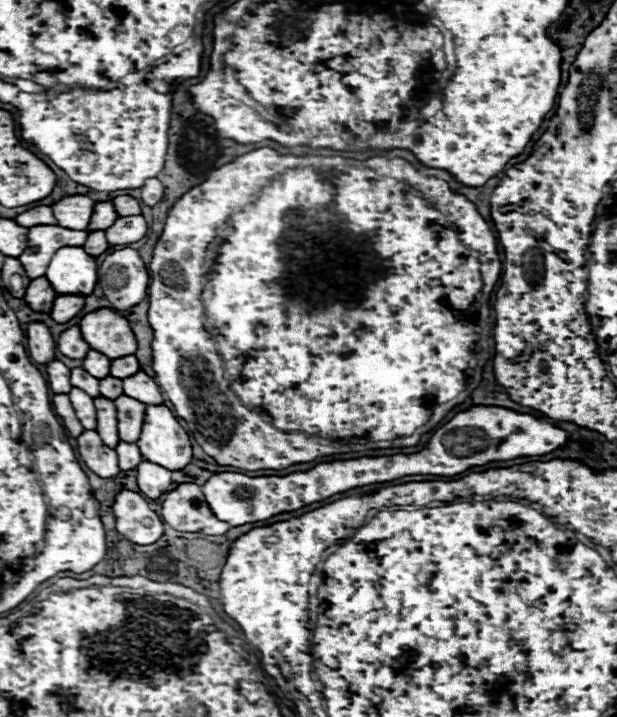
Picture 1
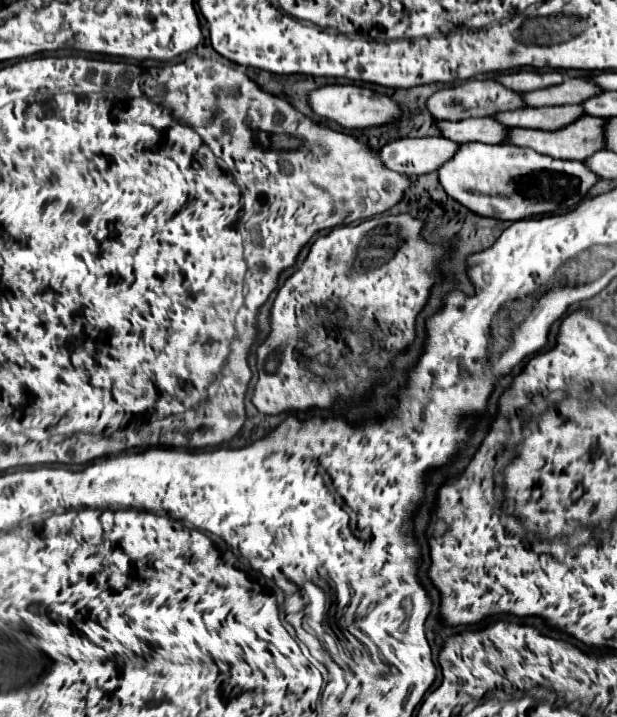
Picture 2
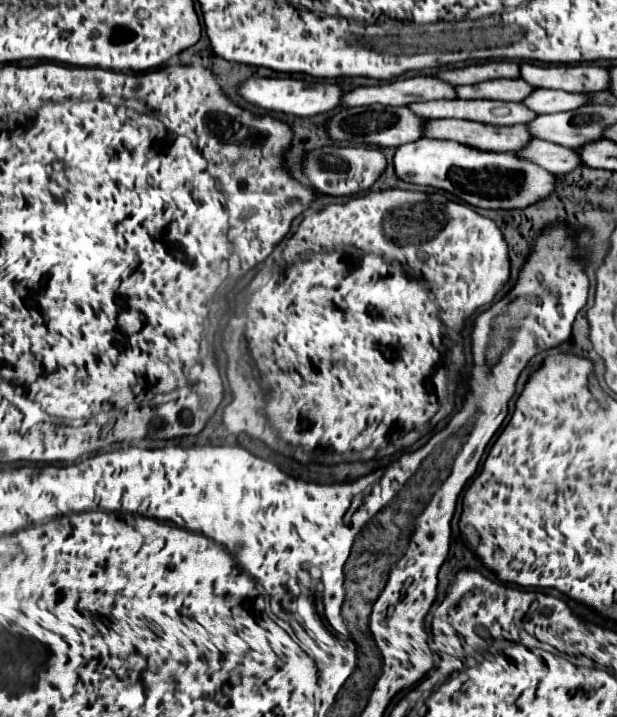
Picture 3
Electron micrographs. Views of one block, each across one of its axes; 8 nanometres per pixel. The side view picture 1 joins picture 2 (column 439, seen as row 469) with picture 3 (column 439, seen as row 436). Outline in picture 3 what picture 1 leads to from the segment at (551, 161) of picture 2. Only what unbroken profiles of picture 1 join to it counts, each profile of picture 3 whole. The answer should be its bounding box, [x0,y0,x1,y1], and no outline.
[394,138,556,210]

